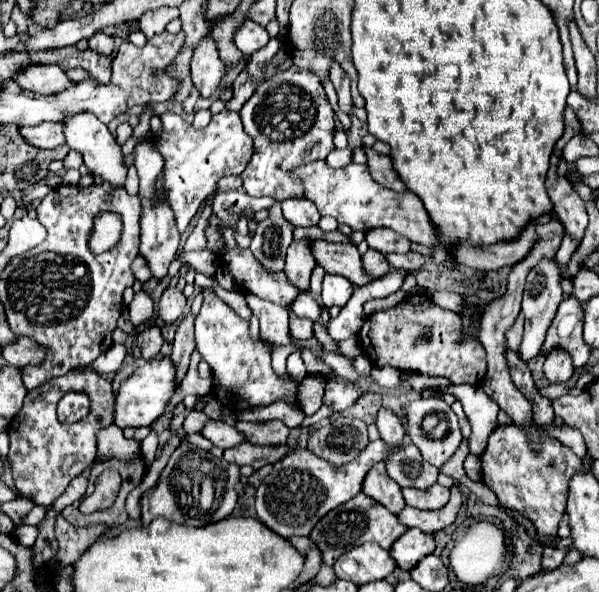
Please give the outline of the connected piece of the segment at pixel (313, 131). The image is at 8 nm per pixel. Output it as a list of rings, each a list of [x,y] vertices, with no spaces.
[[[290,66],[264,80],[252,98],[242,106],[240,118],[244,132],[254,142],[252,158],[242,172],[244,190],[250,196],[272,196],[276,200],[303,197],[304,186],[290,175],[298,166],[324,160],[334,150],[334,112],[328,104],[320,78],[310,70]]]

